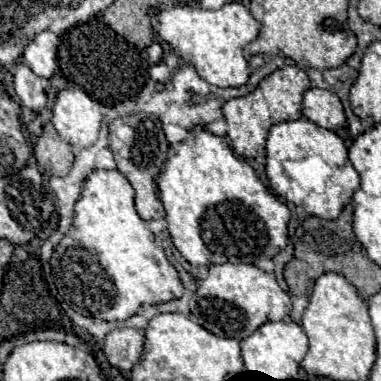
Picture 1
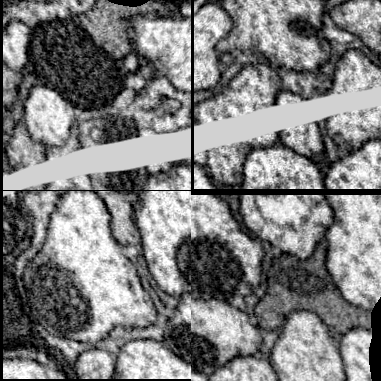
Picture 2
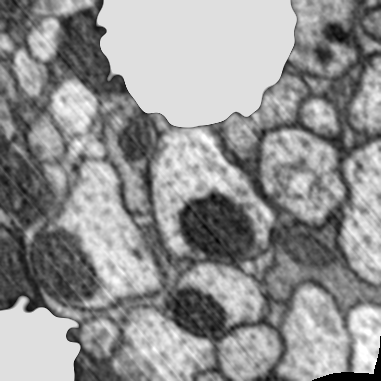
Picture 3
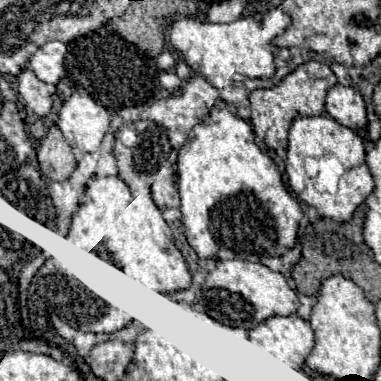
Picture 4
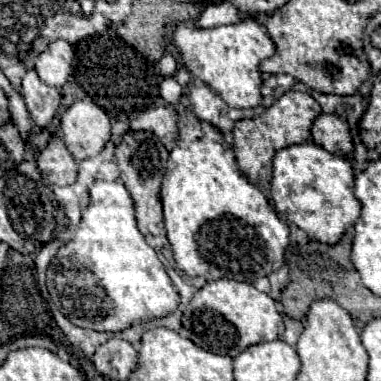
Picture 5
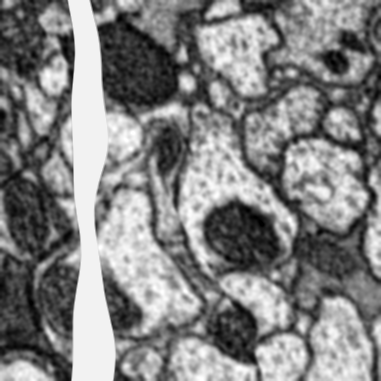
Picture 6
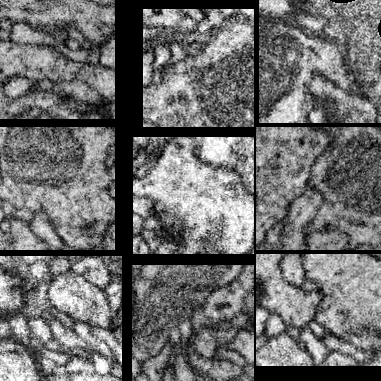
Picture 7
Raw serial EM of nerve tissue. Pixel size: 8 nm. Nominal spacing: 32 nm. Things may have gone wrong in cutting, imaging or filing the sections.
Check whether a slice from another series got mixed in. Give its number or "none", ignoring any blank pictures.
7

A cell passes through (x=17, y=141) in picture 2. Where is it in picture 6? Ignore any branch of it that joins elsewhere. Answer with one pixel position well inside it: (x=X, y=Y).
(x=56, y=174)

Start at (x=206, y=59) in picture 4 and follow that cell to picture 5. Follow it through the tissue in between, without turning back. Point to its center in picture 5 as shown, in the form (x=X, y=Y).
(x=228, y=58)

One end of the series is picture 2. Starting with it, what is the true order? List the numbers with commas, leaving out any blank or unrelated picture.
2, 1, 4, 3, 5, 6

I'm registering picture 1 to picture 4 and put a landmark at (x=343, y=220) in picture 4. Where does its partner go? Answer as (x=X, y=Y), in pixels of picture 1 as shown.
(x=334, y=217)

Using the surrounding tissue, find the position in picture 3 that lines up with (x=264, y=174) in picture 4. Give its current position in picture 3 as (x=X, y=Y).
(x=234, y=182)

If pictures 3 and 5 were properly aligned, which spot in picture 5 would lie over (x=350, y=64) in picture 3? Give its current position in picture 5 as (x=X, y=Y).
(x=359, y=80)

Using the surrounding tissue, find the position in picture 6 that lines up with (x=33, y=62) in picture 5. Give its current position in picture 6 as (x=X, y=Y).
(x=33, y=70)

